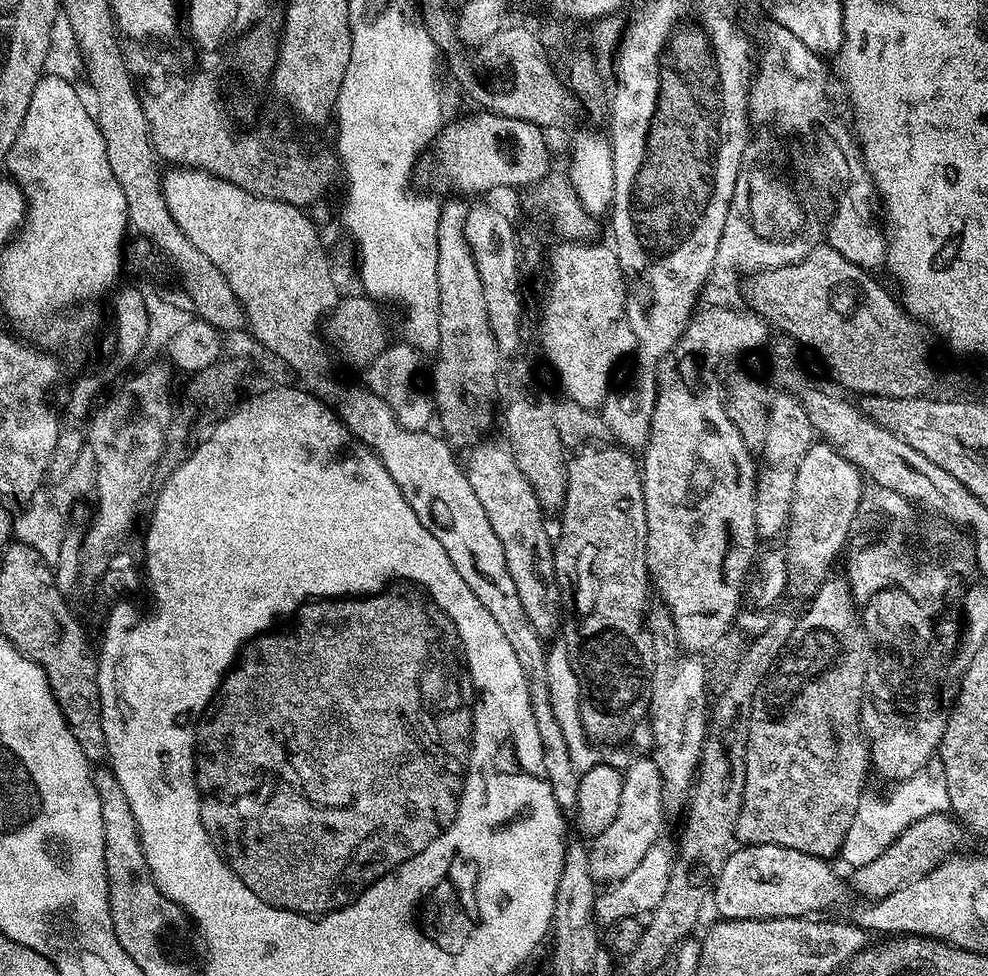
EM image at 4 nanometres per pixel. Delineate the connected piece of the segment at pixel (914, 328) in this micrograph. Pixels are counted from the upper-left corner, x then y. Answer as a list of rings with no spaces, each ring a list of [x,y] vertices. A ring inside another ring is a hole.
[[[820,242],[820,245],[818,245],[817,248],[815,245],[814,250],[809,251],[806,259],[799,264],[791,264],[790,266],[782,266],[781,268],[773,268],[771,272],[757,272],[755,274],[749,275],[747,277],[747,279],[745,279],[748,281],[746,281],[744,284],[744,296],[746,299],[748,299],[747,307],[749,309],[751,309],[751,311],[757,312],[757,314],[759,314],[759,316],[762,317],[763,320],[767,320],[769,325],[771,325],[771,327],[773,329],[781,328],[781,330],[785,332],[785,334],[783,334],[783,335],[785,337],[791,338],[793,341],[795,341],[795,343],[797,345],[805,344],[806,347],[813,348],[813,350],[816,351],[818,355],[820,355],[821,362],[824,363],[826,367],[828,367],[829,373],[827,372],[827,375],[829,377],[831,377],[831,379],[833,381],[835,381],[835,383],[839,384],[841,388],[847,390],[849,393],[860,392],[859,395],[861,397],[865,397],[865,396],[893,396],[894,398],[918,398],[919,396],[929,396],[929,398],[931,400],[954,400],[954,399],[957,399],[957,397],[959,397],[961,395],[961,393],[963,393],[960,391],[963,390],[964,384],[962,381],[960,381],[960,376],[958,373],[956,373],[956,372],[939,372],[939,370],[936,369],[936,364],[934,361],[932,361],[932,340],[934,341],[933,333],[931,331],[929,331],[929,329],[927,327],[925,327],[925,325],[921,324],[919,320],[909,316],[908,313],[904,311],[903,307],[901,307],[901,305],[898,303],[897,297],[895,295],[893,295],[894,297],[892,297],[891,294],[888,293],[886,289],[879,288],[879,286],[876,285],[875,282],[872,281],[871,278],[868,276],[871,276],[871,275],[869,275],[869,273],[867,271],[865,271],[865,269],[860,268],[854,262],[850,262],[849,260],[844,260],[842,258],[842,254],[838,254],[838,250],[834,250],[832,247],[830,247],[830,245],[828,243]]]

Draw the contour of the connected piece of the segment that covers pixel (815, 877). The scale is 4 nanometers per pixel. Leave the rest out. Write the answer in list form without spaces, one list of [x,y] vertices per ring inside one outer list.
[[[777,844],[737,847],[722,866],[710,900],[722,920],[777,920],[787,916],[811,917],[844,900],[844,884],[827,859]]]

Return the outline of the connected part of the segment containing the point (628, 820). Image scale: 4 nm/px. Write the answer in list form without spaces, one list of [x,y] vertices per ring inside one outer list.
[[[655,759],[636,760],[623,769],[622,802],[618,802],[618,814],[614,822],[602,830],[602,834],[591,837],[588,848],[589,874],[596,882],[619,882],[635,870],[638,862],[650,850],[650,846],[661,839],[660,827],[664,824],[664,787]]]

